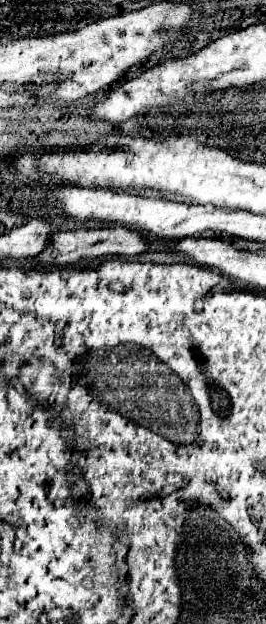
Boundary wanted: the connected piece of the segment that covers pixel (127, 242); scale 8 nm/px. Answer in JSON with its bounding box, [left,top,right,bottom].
[37,227,147,263]

